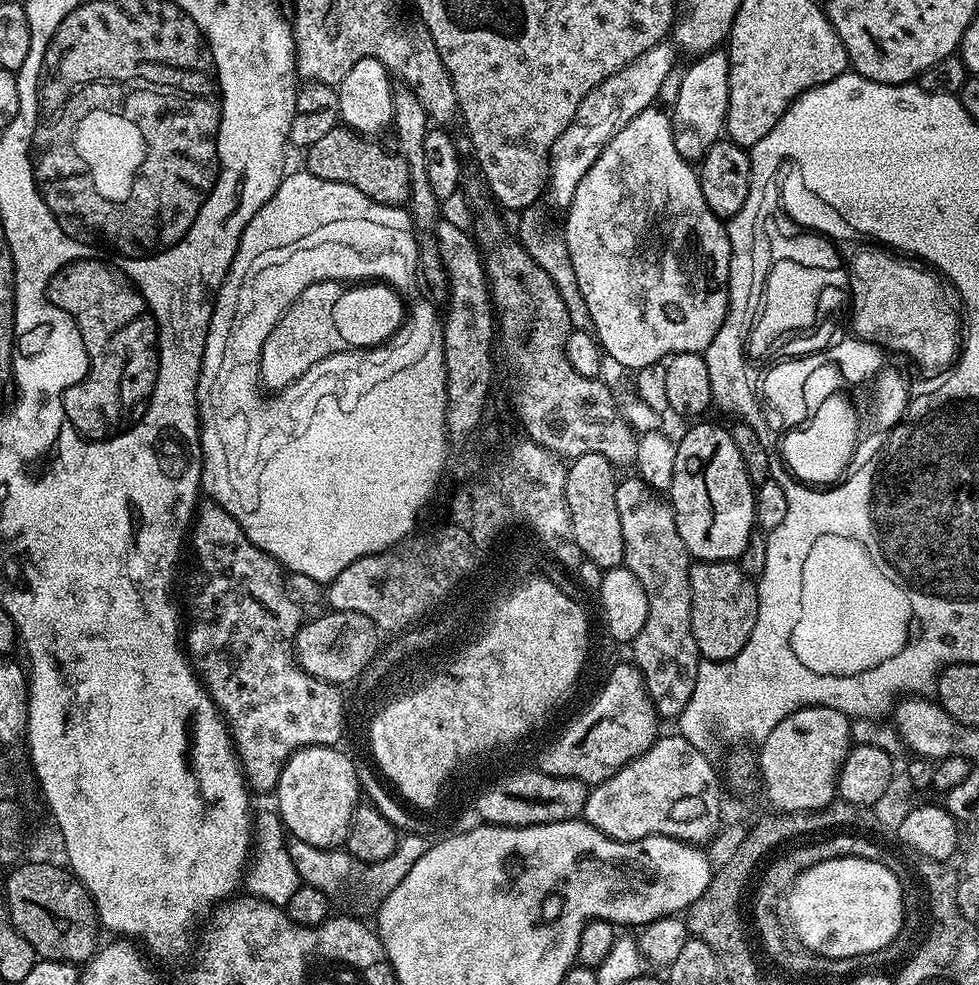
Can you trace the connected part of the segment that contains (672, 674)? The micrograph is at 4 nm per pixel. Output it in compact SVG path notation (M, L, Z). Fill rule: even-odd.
M631 474L619 481L616 486L616 501L618 502L618 522L622 522L622 542L624 543L624 563L623 567L628 568L634 574L634 578L638 578L638 582L642 582L642 590L646 590L646 602L648 609L646 610L646 626L642 626L642 630L638 634L638 638L632 641L630 651L632 651L631 659L634 661L637 668L644 676L644 685L648 691L649 698L652 699L652 704L656 708L657 717L672 716L678 718L682 714L682 710L686 706L686 702L690 702L690 694L694 694L694 682L698 678L698 666L701 662L700 651L694 642L694 630L692 629L692 591L690 590L690 557L688 555L688 547L686 542L682 542L682 534L678 534L678 526L676 525L676 515L672 513L672 505L667 499L664 500L659 491L651 488L646 481L641 480L639 475Z

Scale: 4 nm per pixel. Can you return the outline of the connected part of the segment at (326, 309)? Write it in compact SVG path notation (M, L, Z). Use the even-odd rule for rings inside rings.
M336 280L312 283L295 299L282 318L268 332L260 355L260 378L265 389L280 392L320 361L336 353L348 352L351 347L335 324L335 305L345 287Z

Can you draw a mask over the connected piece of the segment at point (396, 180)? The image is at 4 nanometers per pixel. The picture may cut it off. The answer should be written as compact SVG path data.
M338 126L319 142L314 142L314 146L307 148L306 171L323 180L354 186L362 190L366 198L379 204L389 204L395 208L407 205L408 195L412 192L407 162L395 151L387 152L382 145L372 140L375 139L353 132L347 126Z

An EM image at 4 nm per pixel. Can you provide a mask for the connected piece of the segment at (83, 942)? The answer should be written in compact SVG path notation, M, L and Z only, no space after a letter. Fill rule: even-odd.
M43 862L28 863L21 863L9 871L13 872L8 876L6 899L14 926L22 938L34 946L39 959L83 965L96 955L101 943L102 925L92 896L67 867Z

